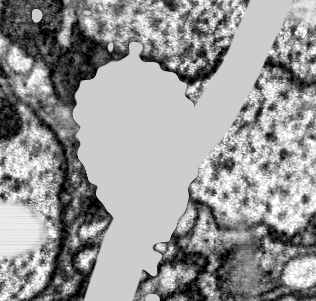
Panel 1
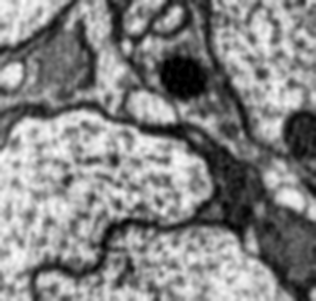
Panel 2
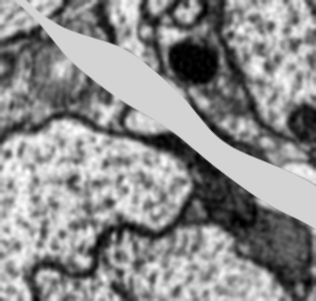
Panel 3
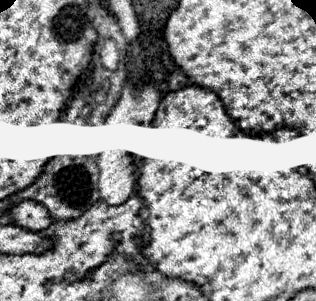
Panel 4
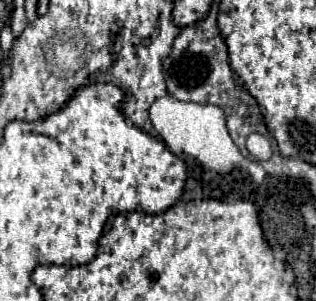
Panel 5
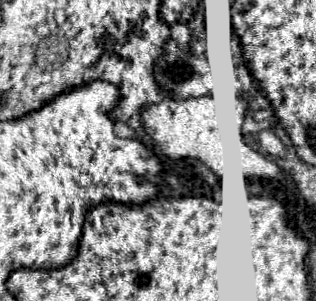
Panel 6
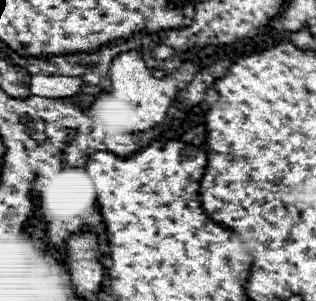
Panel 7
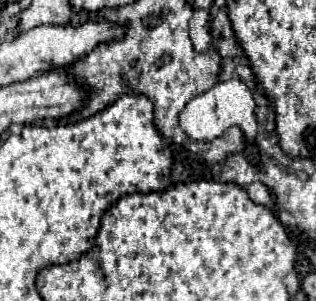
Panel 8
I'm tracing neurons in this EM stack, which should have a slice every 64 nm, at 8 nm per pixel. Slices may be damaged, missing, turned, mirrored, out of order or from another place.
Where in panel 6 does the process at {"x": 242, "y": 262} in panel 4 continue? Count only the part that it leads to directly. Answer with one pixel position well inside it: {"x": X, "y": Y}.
{"x": 38, "y": 182}

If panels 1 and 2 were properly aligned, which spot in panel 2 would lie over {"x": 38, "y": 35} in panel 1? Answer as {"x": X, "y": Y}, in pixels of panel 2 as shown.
{"x": 278, "y": 230}

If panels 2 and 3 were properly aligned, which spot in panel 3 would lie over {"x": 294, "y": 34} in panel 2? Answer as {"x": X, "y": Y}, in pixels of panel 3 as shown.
{"x": 306, "y": 24}

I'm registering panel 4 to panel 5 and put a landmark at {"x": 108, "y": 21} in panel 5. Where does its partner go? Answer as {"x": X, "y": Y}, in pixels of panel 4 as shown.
{"x": 79, "y": 275}

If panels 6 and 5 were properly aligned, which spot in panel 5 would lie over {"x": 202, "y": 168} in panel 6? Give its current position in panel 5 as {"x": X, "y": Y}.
{"x": 209, "y": 165}

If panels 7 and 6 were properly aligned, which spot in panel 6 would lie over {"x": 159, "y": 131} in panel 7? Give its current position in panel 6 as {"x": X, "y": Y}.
{"x": 162, "y": 146}

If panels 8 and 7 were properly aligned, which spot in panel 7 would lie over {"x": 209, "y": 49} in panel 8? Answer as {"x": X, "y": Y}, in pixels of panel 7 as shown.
{"x": 68, "y": 79}

